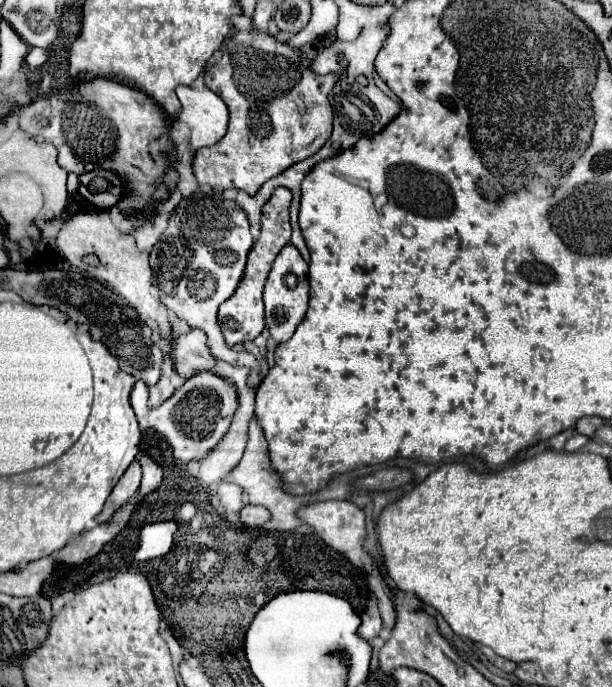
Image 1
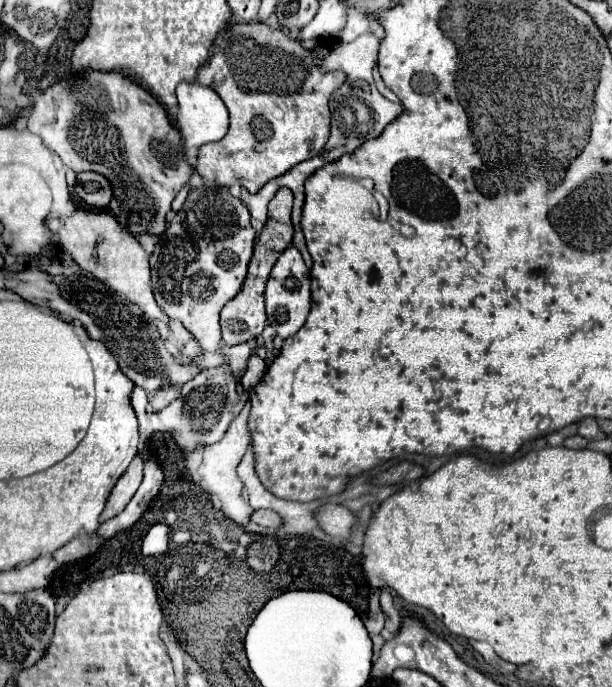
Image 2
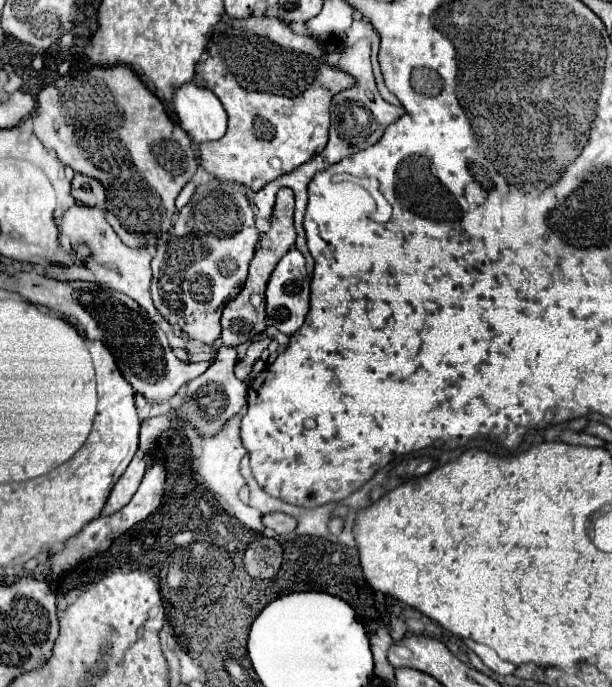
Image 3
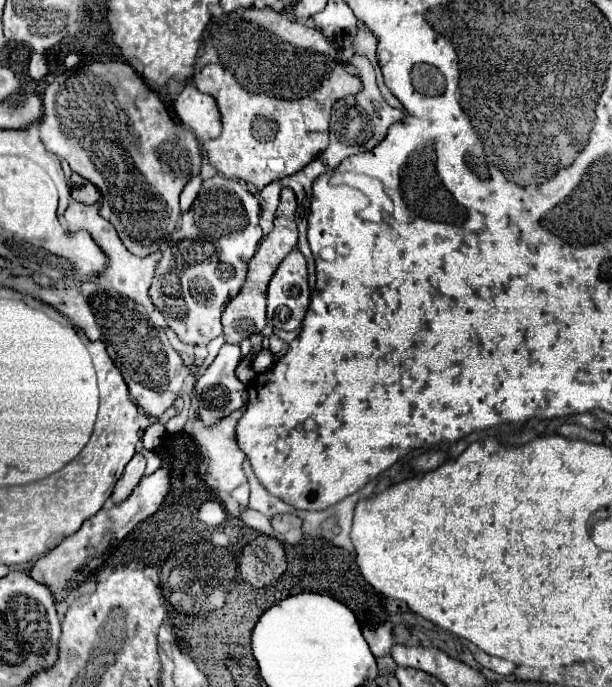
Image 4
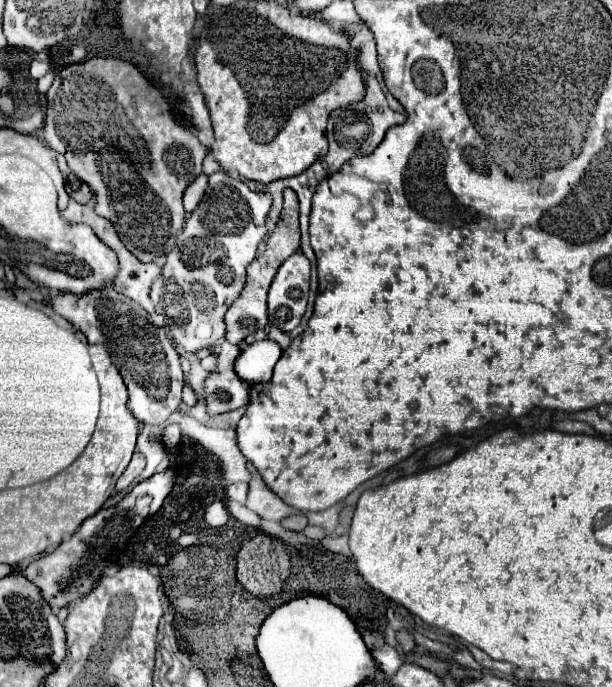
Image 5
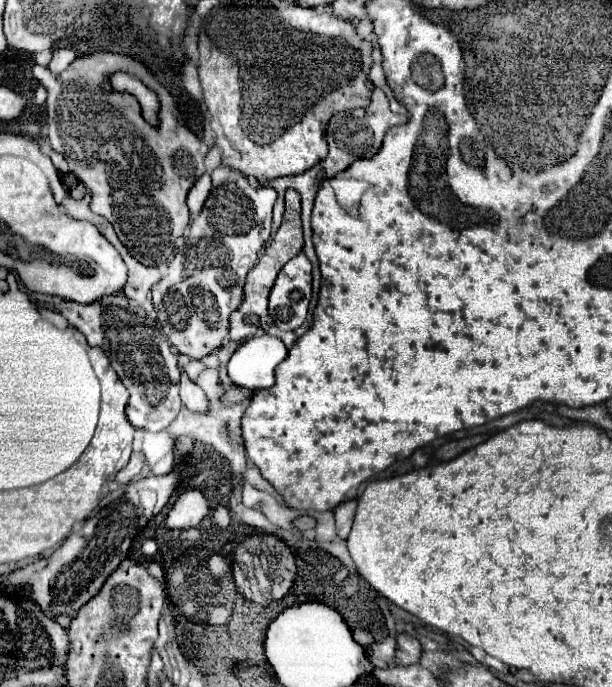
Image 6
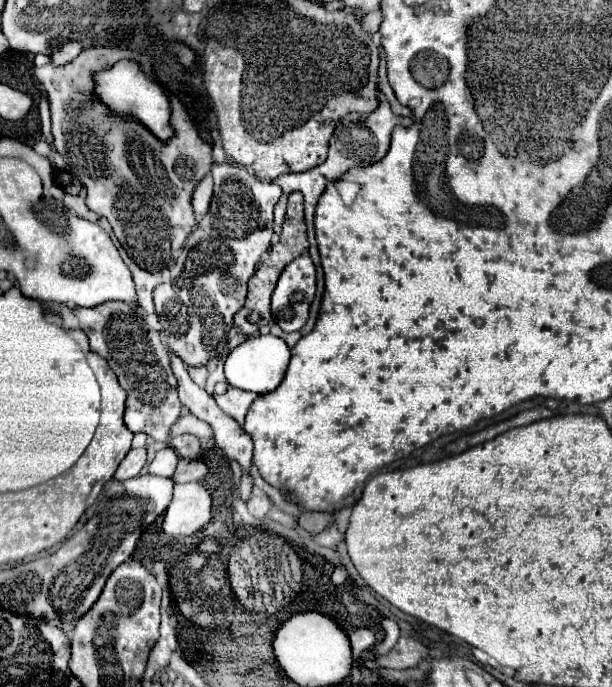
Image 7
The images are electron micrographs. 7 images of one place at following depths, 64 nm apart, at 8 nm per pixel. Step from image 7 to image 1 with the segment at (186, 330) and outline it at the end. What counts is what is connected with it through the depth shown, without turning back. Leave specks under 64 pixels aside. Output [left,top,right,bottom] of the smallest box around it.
[150,192,260,386]

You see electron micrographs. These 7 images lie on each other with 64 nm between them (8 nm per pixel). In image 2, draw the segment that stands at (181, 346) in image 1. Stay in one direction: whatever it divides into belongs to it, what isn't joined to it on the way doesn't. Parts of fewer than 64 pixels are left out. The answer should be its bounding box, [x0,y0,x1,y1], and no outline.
[180,338,202,364]

